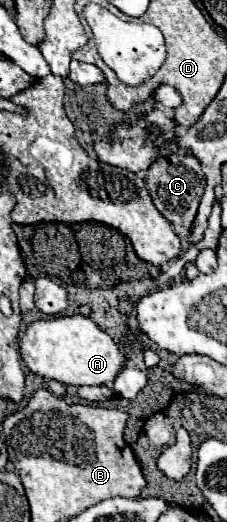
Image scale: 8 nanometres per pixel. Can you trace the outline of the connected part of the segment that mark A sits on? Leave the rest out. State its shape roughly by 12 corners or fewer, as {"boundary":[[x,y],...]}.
{"boundary":[[89,317],[35,321],[19,351],[33,373],[111,385],[129,361]]}

